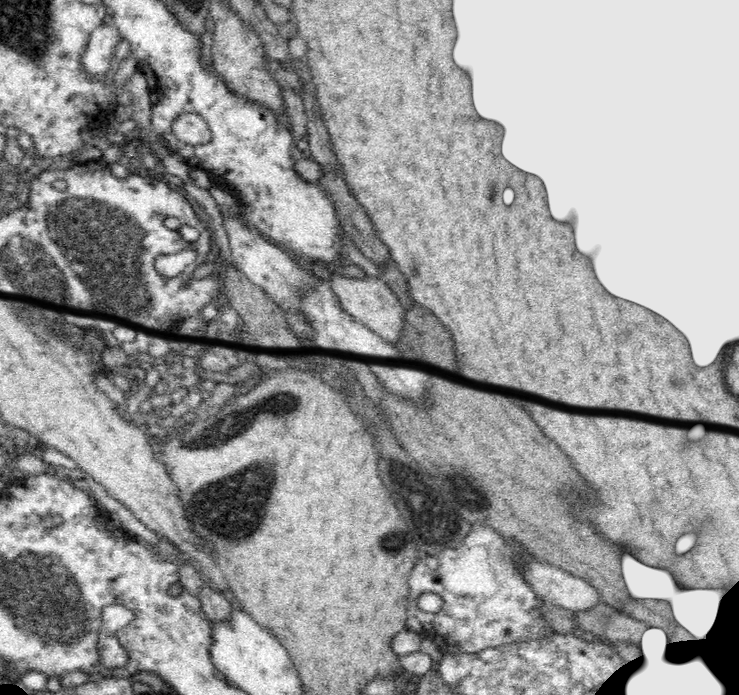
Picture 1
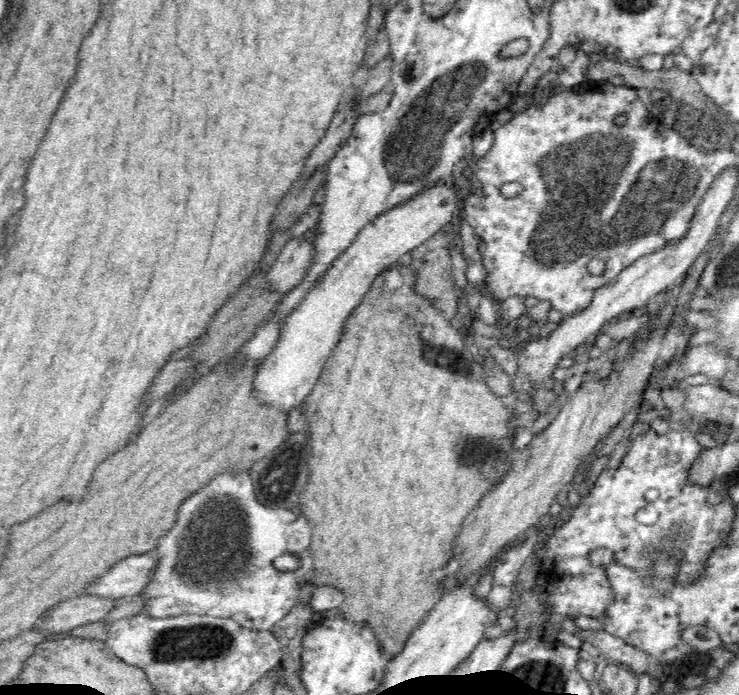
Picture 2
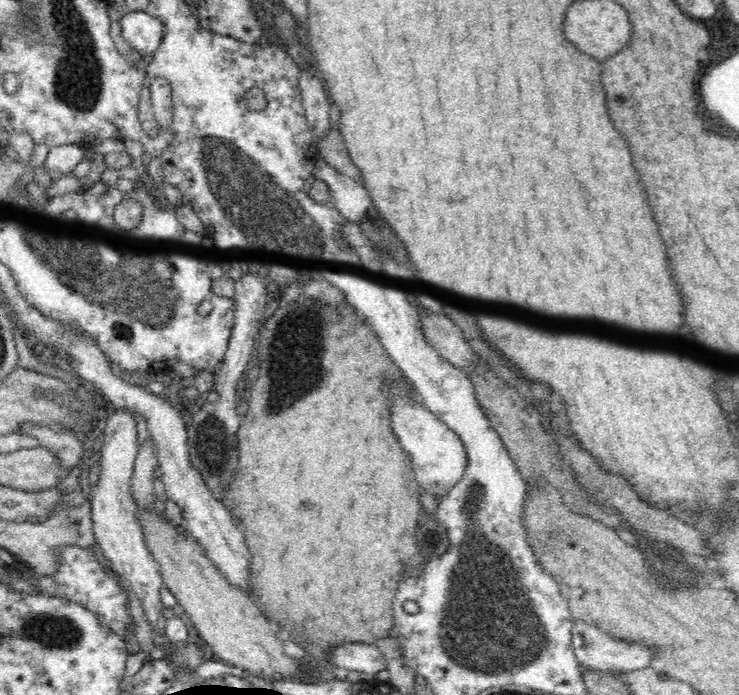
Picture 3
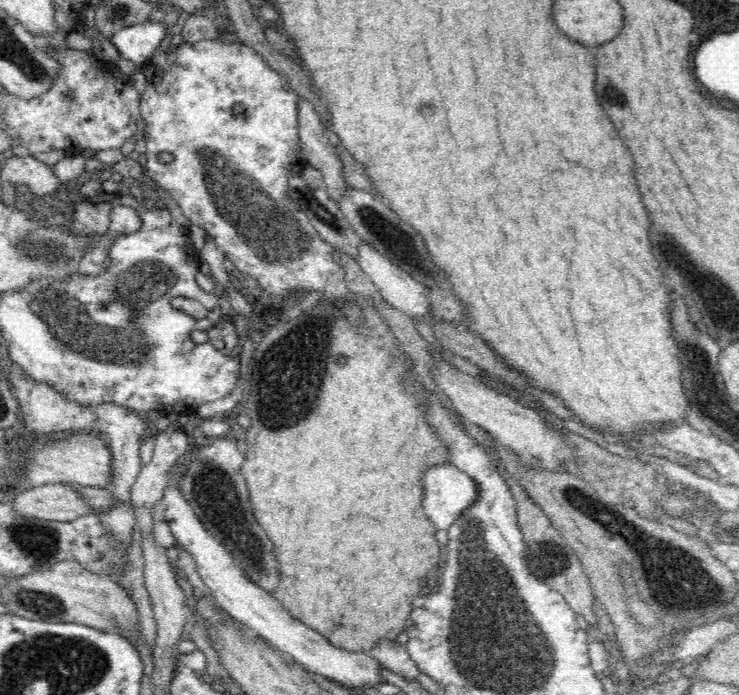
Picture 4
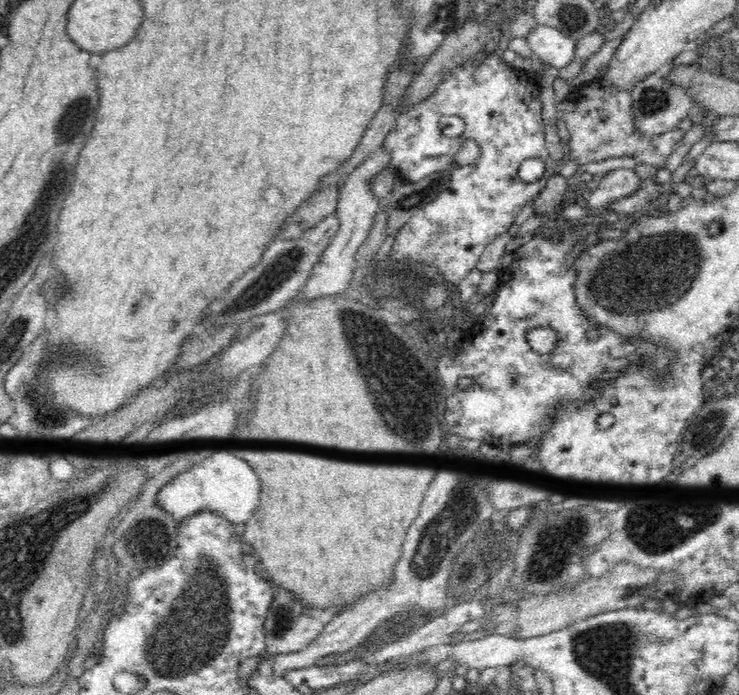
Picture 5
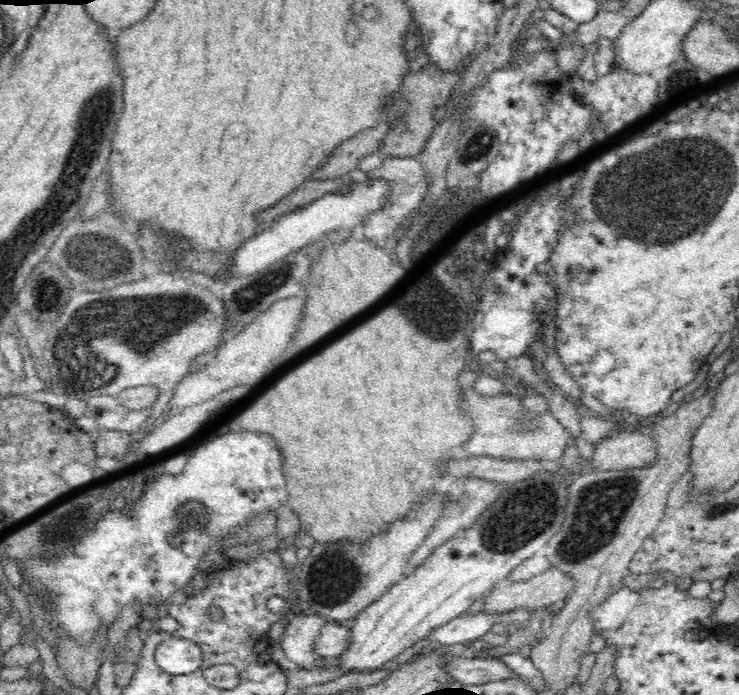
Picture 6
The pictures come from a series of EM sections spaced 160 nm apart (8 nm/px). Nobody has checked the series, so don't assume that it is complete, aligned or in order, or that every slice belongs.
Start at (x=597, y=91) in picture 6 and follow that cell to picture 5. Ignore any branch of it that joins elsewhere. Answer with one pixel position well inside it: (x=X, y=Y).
(x=600, y=122)

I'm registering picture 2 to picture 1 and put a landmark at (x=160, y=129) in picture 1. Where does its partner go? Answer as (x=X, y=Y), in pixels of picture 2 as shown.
(x=528, y=57)

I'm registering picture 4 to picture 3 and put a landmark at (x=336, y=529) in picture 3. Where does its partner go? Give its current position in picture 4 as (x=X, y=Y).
(x=340, y=554)

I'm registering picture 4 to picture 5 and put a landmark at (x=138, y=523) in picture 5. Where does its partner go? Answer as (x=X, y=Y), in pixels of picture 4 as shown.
(x=553, y=547)

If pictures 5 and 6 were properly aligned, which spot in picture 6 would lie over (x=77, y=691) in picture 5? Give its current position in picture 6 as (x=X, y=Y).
(x=125, y=666)

